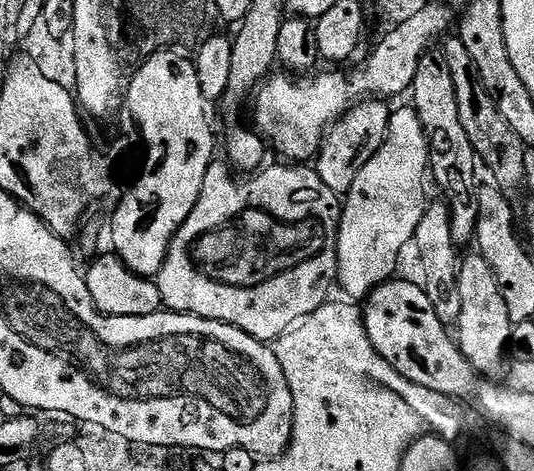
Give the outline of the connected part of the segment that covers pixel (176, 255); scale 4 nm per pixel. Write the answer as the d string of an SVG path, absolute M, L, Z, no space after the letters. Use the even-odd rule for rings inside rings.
M212 160L209 171L205 175L205 183L201 187L201 195L193 207L191 214L185 219L183 226L175 232L171 246L167 248L167 258L157 275L162 304L173 313L192 313L195 317L204 317L210 321L223 321L226 325L237 327L259 341L273 343L287 330L290 325L297 323L305 315L317 311L317 307L326 305L332 296L339 275L339 260L337 259L337 243L339 242L339 220L343 214L340 194L334 193L321 179L321 175L307 163L283 163L287 165L271 165L252 172L244 181L231 177L233 169L222 160Z

